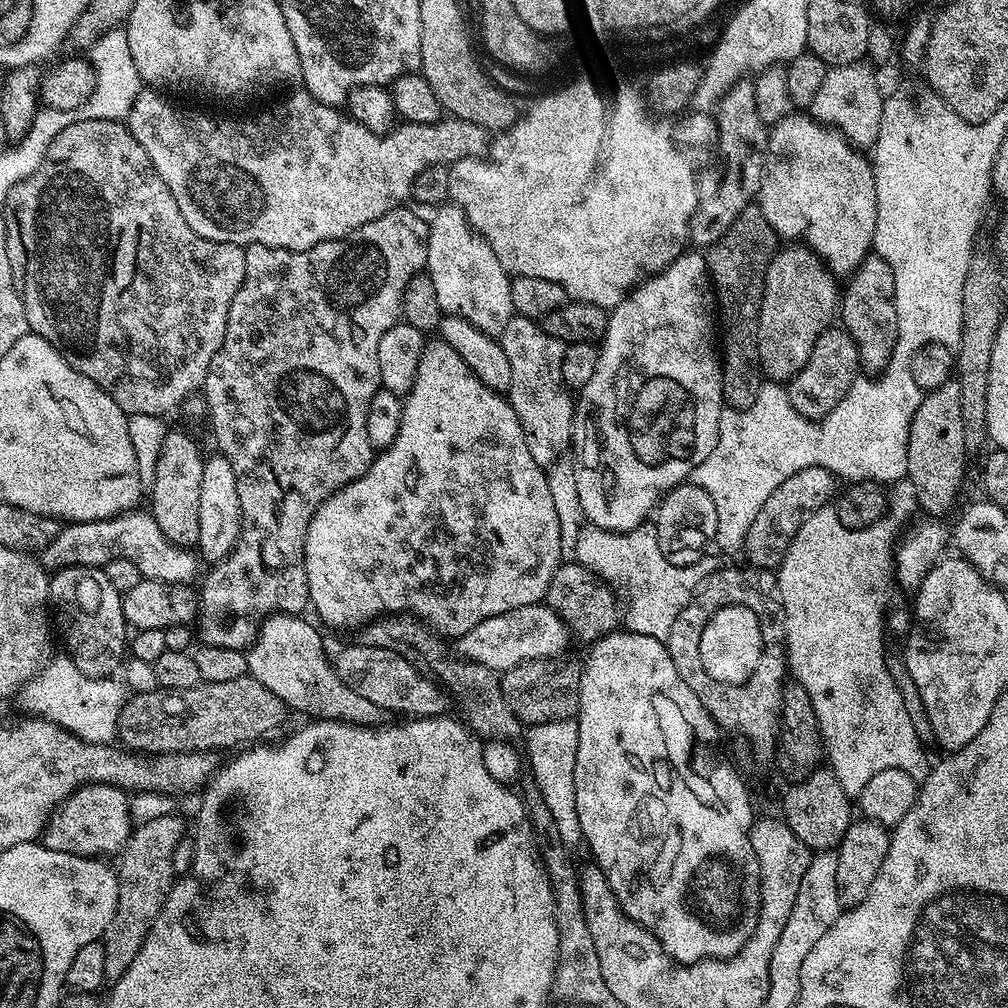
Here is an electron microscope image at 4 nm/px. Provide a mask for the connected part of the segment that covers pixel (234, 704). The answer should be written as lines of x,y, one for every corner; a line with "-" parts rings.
247,675
234,682
198,683
190,690
155,690
129,695
118,714
116,735
125,749
137,754
216,752
256,742
284,720
286,706
278,694

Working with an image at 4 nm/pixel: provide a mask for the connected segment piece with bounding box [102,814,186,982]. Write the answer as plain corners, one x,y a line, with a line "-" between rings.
179,814
163,816
145,824
137,823
132,835
119,853
116,877
118,878
118,906
114,918
106,926
102,943
106,954
105,977
115,982
134,962
138,950
142,950
142,942
150,934
150,926
158,918
166,898
174,883
172,859
178,842
186,835
184,820

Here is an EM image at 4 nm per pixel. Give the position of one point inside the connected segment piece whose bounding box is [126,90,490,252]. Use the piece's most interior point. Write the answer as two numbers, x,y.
297,175

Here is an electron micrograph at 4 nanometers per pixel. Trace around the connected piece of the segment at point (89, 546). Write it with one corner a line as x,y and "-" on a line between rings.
140,511
123,512
121,516
112,516
108,520
69,523
39,553
38,559
45,569
59,570
61,568
103,568
112,560
126,558
126,562
134,562
134,566
138,566
143,579
182,585
192,582
188,580
196,576
197,553
170,542
170,538
166,538
166,534
158,530
156,519
147,511

